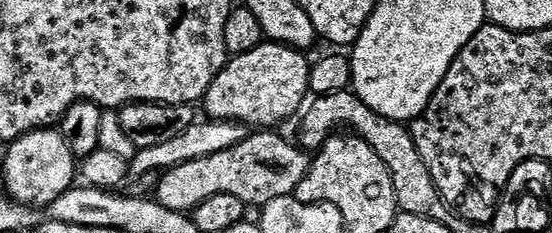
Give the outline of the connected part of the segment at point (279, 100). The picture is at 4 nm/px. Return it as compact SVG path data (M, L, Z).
M263 42L256 46L256 50L248 50L248 54L227 59L226 64L220 70L220 74L214 77L212 86L206 91L204 105L205 114L211 121L237 121L245 126L253 126L258 130L270 130L274 124L282 124L289 116L297 117L303 111L310 92L310 66L311 61L305 60L303 53L297 48L289 48L283 44Z

